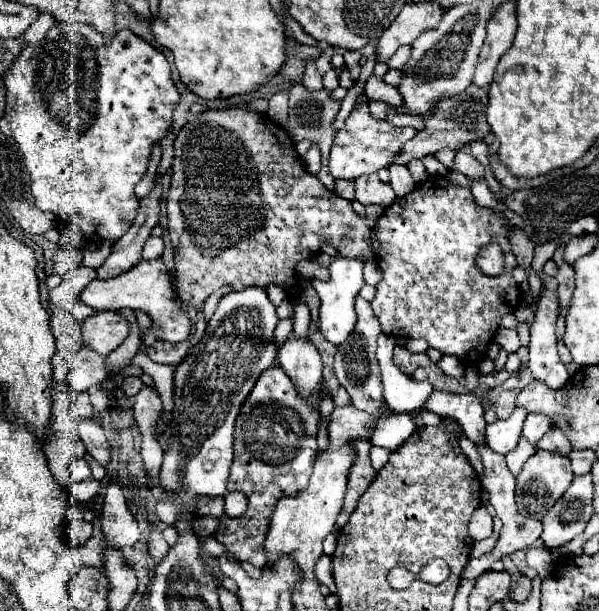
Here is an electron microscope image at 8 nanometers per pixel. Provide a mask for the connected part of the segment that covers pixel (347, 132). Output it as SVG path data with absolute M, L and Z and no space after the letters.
M358 105L350 117L346 119L344 127L338 131L332 151L330 151L330 171L336 179L356 179L364 173L376 173L382 167L390 167L394 157L402 151L404 143L416 135L412 127L396 127L392 123L376 123L368 115L368 105Z

